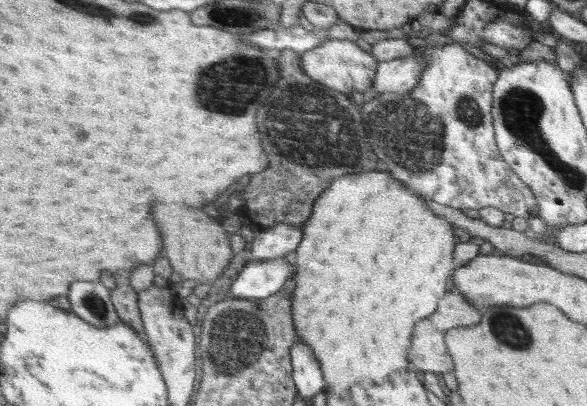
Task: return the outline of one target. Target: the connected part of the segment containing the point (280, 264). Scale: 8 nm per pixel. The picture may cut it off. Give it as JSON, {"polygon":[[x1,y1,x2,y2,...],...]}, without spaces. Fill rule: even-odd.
{"polygon":[[285,257,246,260,238,278,231,284,231,296,237,299,272,296,282,290,289,274,291,263]]}

